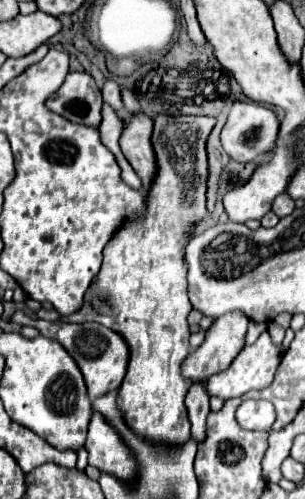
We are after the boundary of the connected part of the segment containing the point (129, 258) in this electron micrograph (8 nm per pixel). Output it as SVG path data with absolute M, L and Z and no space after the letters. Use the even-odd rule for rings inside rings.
M157 115L153 118L153 138L151 138L151 144L153 144L153 150L155 150L155 160L157 160L157 174L153 176L153 182L151 182L151 186L149 186L149 190L147 190L147 196L145 196L145 204L147 204L147 208L145 208L145 212L143 214L135 214L135 216L129 216L129 220L125 220L125 224L113 234L113 238L109 240L109 244L105 246L105 250L103 250L103 266L101 266L101 270L99 270L99 274L93 278L93 282L91 282L91 286L87 288L87 292L85 292L85 300L83 300L83 306L75 312L75 314L69 314L69 316L65 316L63 320L65 322L99 322L99 324L103 324L103 326L107 326L107 328L113 328L115 332L119 332L119 334L123 334L123 338L125 338L125 342L129 344L129 350L131 350L131 358L129 358L129 370L127 370L127 376L125 376L125 380L123 380L123 384L121 384L121 394L119 394L119 408L123 410L123 414L125 414L125 420L127 420L127 424L139 434L139 436L143 436L143 438L149 438L149 440L153 440L153 442L165 442L165 444L183 444L185 440L189 440L189 436L191 436L191 424L189 424L189 418L187 418L187 408L185 408L185 394L187 394L187 390L189 390L189 386L191 386L191 380L189 378L185 378L183 374L181 374L181 364L183 364L183 360L189 356L189 336L191 336L191 332L189 332L189 324L187 324L187 316L189 316L189 312L191 312L191 304L189 304L189 298L187 298L187 262L185 262L185 246L187 246L187 242L189 242L189 236L193 234L193 230L197 228L197 224L207 216L207 208L205 208L205 200L207 200L207 168L209 168L209 162L207 162L207 150L205 150L205 144L207 144L207 138L209 138L209 134L211 134L211 130L213 130L213 126L215 126L215 118L207 118L207 116L169 116L165 115ZM167 130L165 134L167 134L167 146L173 146L173 160L175 160L175 164L173 164L173 160L171 160L171 164L169 164L169 152L161 142L160 136L162 132Z

